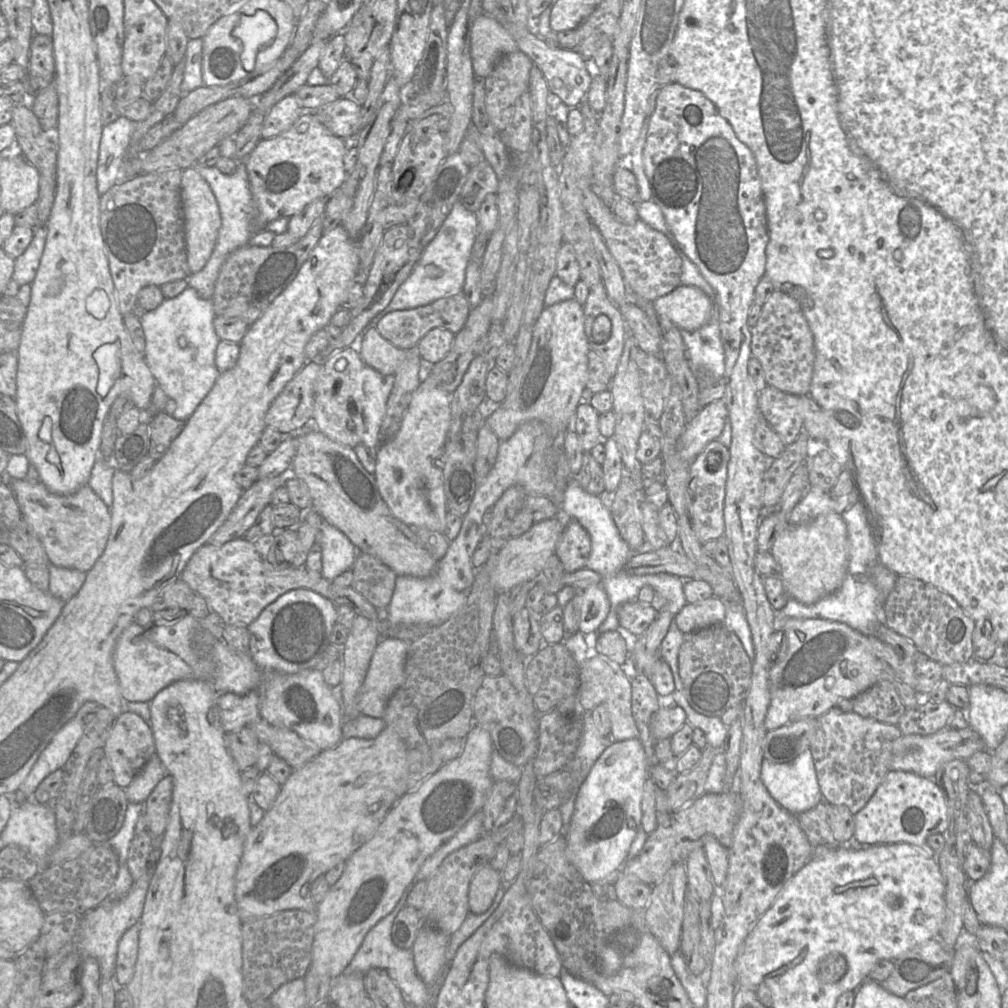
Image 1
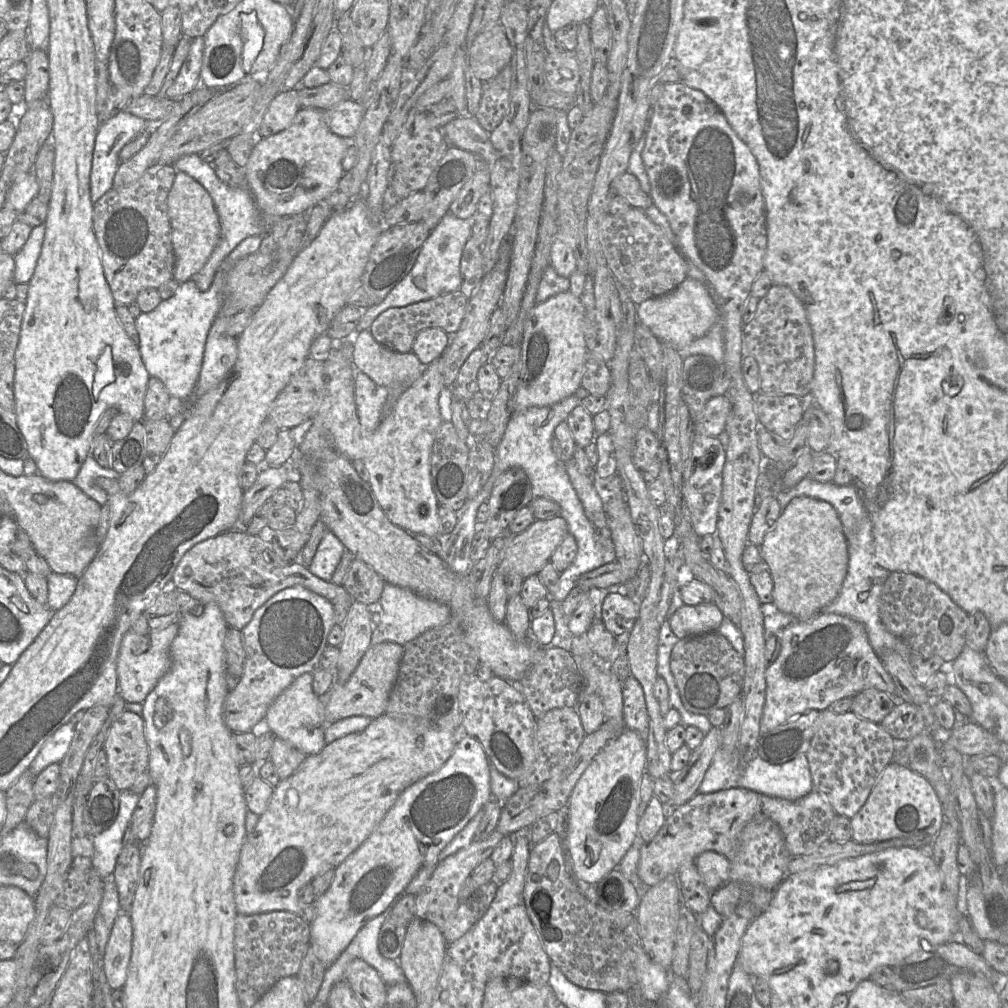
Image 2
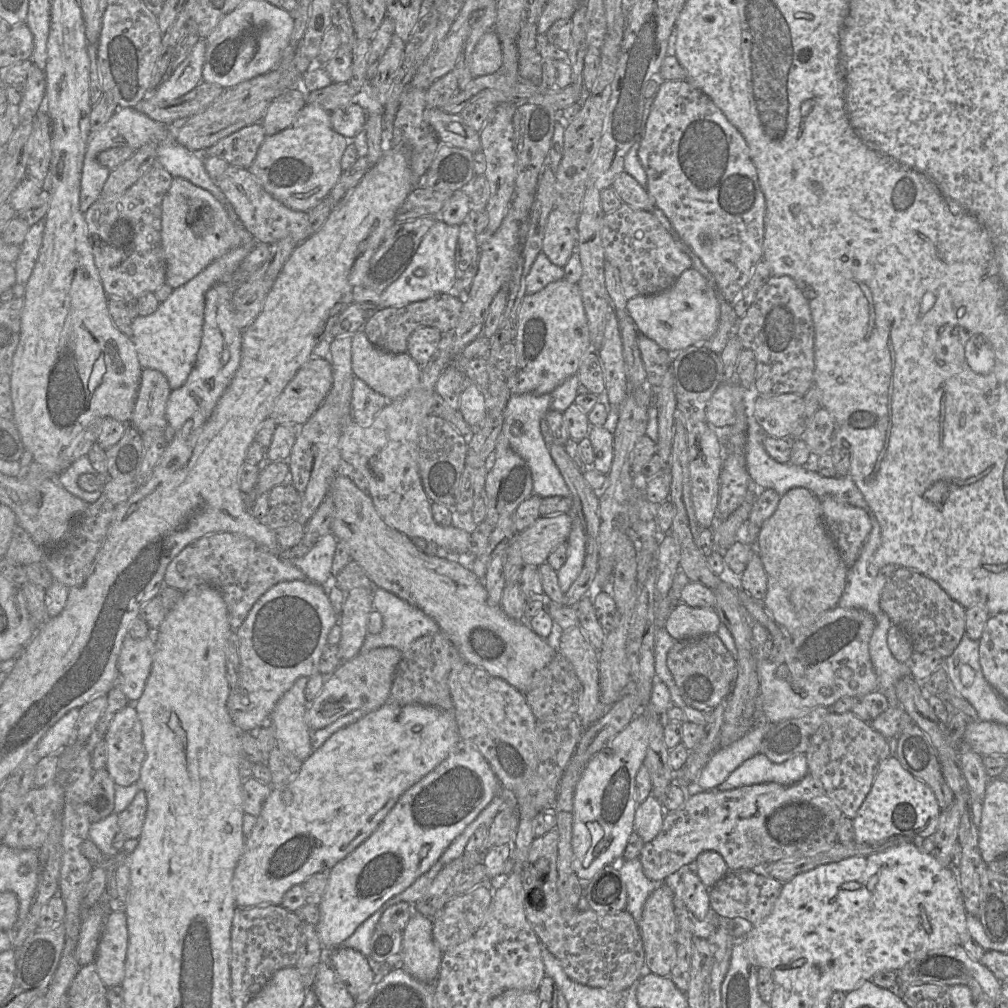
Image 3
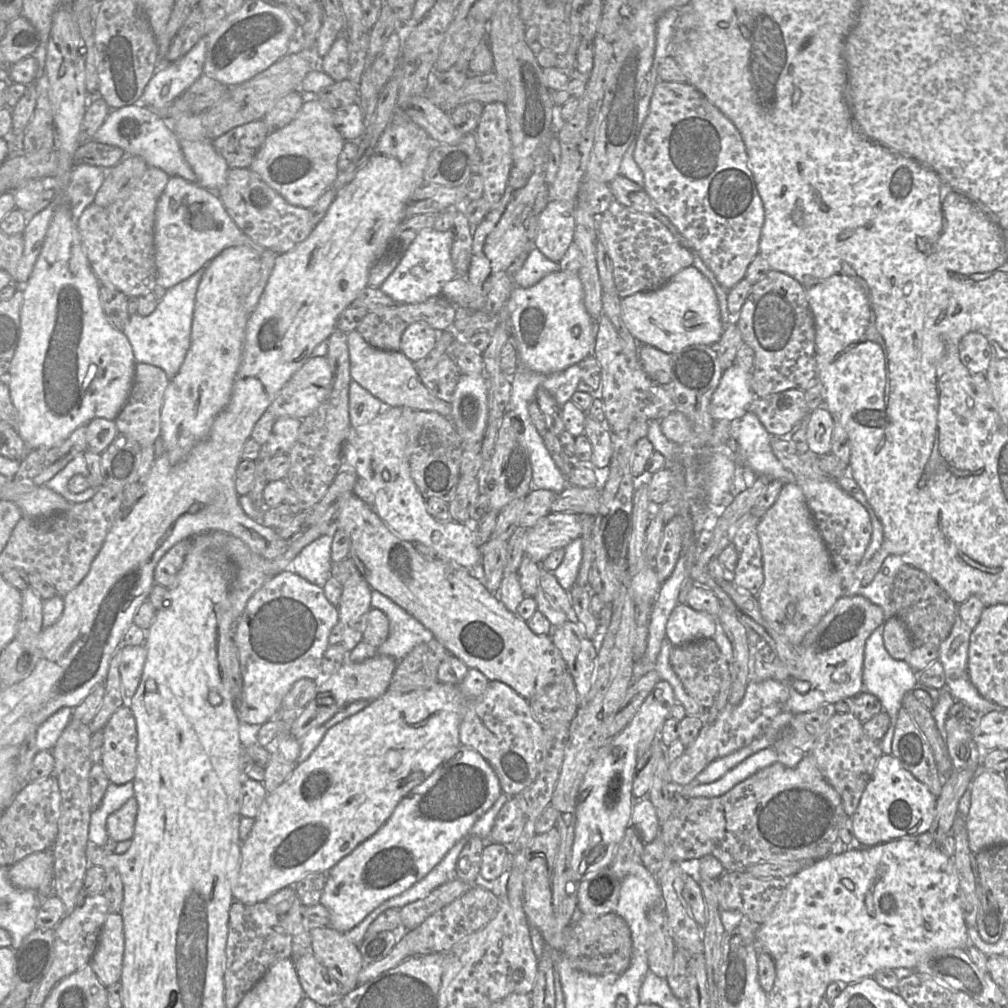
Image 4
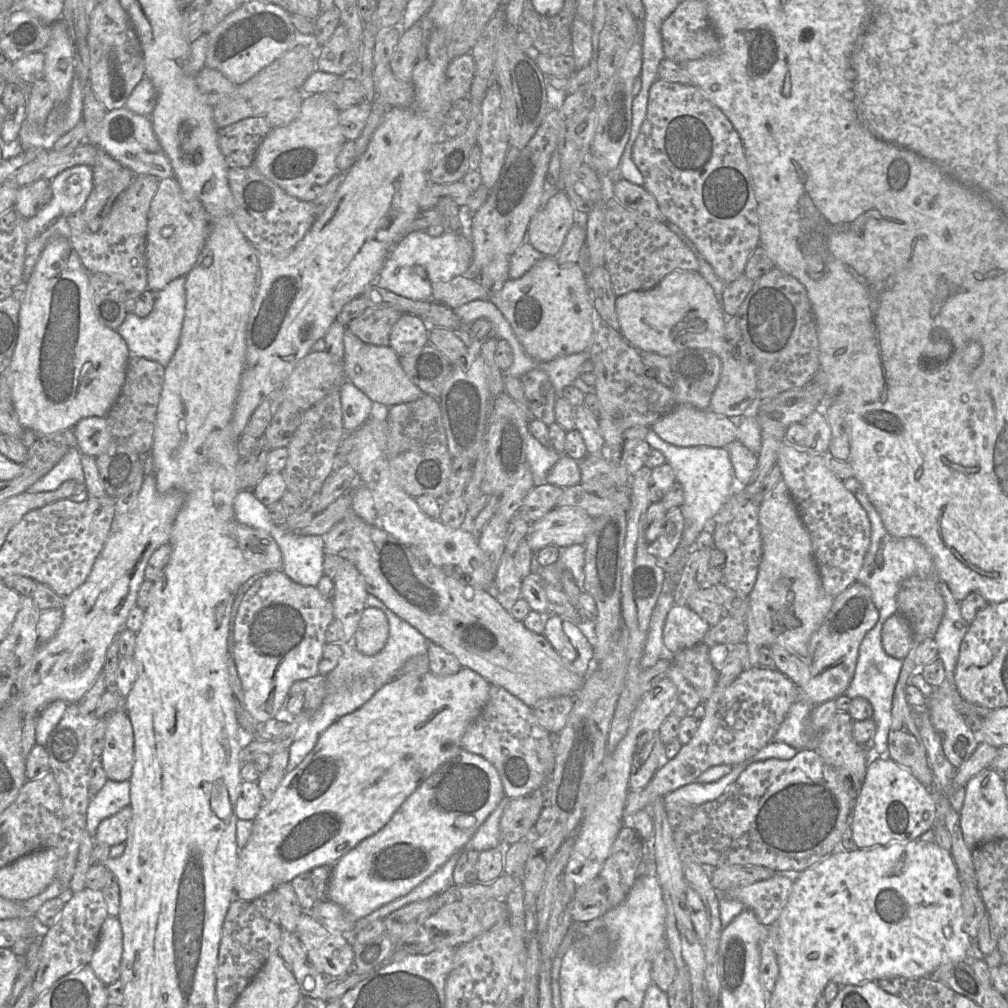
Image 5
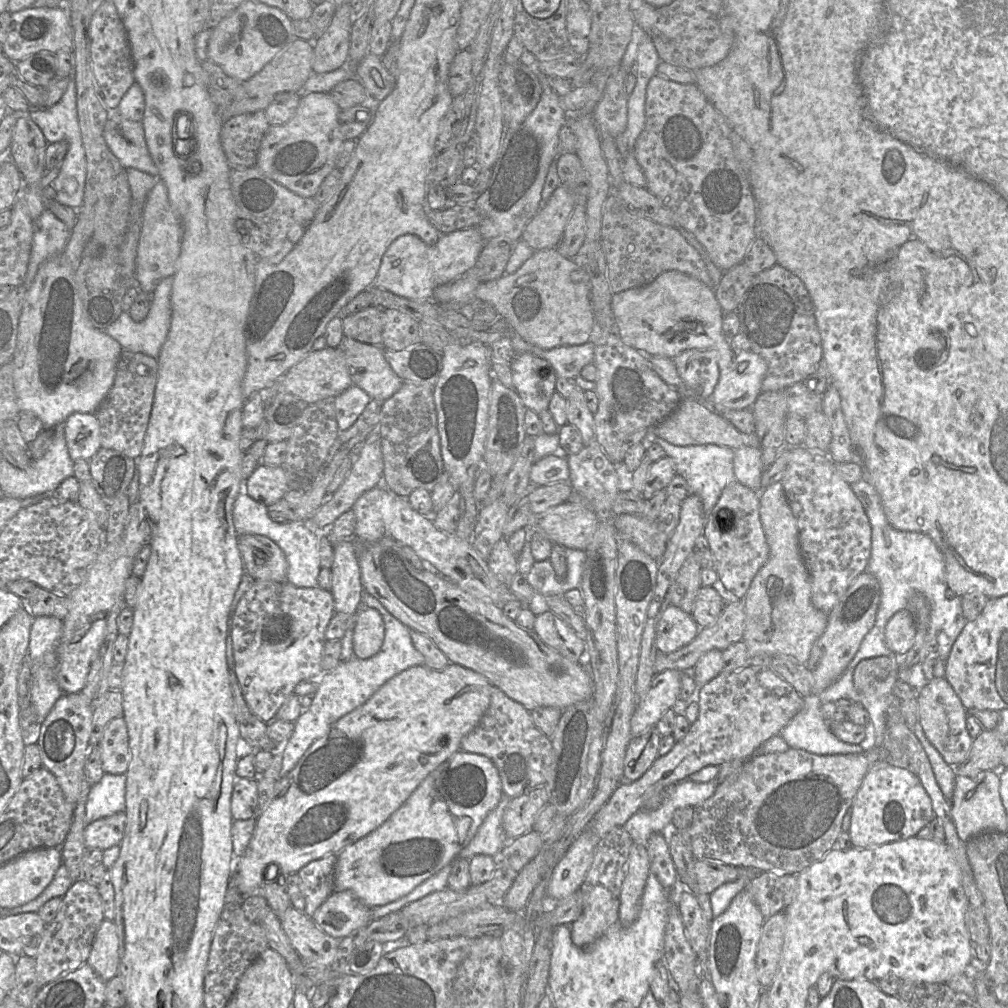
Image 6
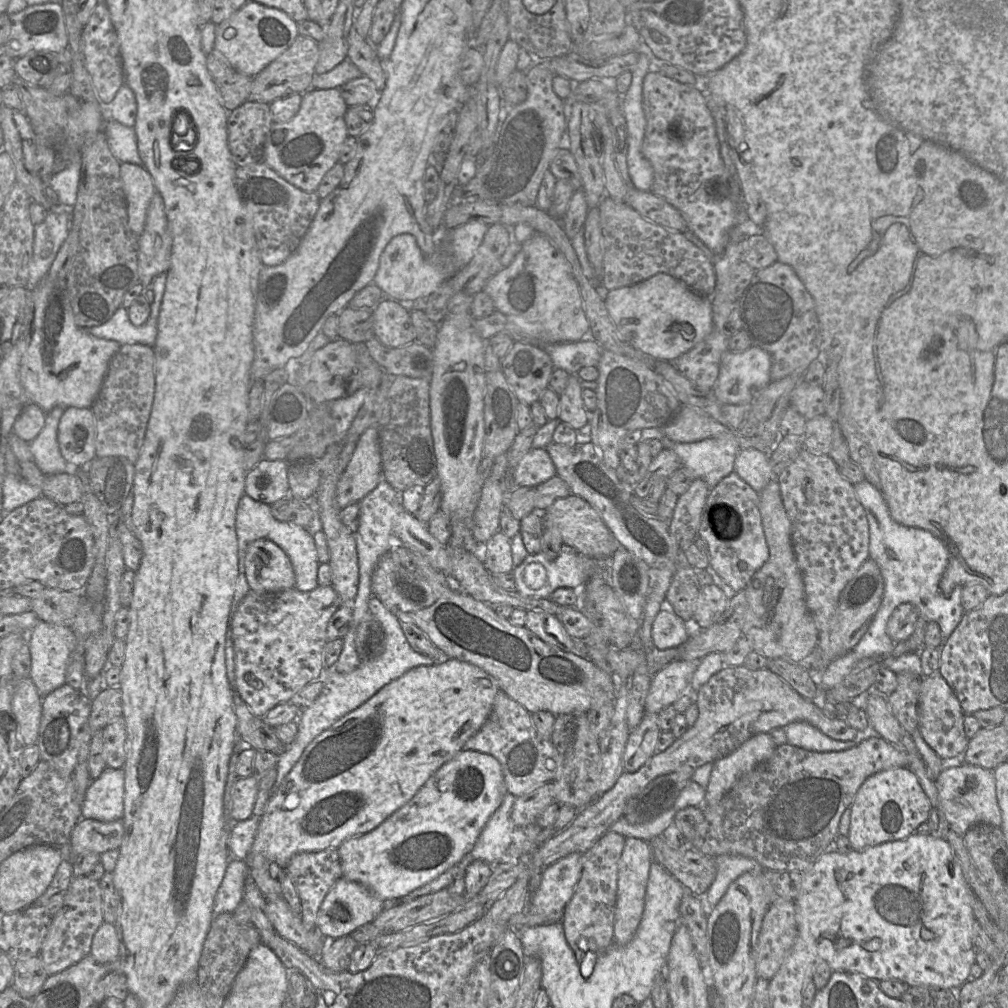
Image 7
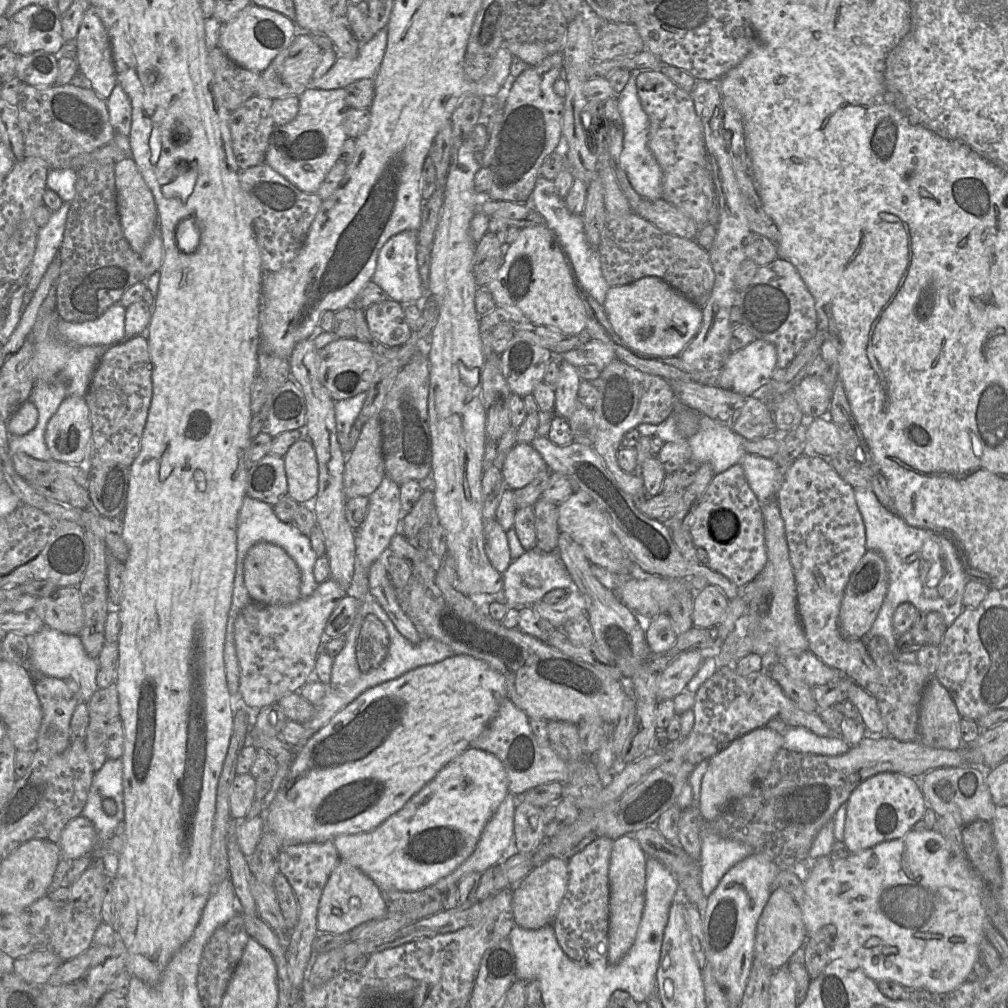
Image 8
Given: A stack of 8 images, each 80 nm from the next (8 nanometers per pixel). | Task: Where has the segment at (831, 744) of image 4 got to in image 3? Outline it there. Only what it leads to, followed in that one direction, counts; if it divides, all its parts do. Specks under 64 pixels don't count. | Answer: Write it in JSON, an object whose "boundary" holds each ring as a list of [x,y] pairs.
{"boundary":[[[830,711],[812,737],[806,756],[809,773],[822,783],[824,789],[834,799],[842,813],[846,817],[854,819],[871,789],[880,764],[890,757],[891,753],[888,739],[874,730],[869,722],[861,720],[852,711],[843,714]]]}

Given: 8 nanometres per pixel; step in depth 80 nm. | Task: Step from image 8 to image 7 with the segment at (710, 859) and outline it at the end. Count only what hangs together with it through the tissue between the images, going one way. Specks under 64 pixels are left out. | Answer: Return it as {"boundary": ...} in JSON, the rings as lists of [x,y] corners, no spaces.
{"boundary":[[[719,855],[714,858],[717,866],[716,877],[705,893],[710,905],[714,907],[724,896],[729,885],[740,875],[762,873],[764,868],[755,860],[739,855]]]}

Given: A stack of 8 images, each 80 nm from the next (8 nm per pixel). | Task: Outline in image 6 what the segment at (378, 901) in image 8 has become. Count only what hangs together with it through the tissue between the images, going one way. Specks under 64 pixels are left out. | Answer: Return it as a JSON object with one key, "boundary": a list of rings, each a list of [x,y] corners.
{"boundary":[[[335,890],[311,916],[318,927],[329,936],[341,939],[354,930],[367,927],[372,920],[372,909],[365,906],[352,892]]]}

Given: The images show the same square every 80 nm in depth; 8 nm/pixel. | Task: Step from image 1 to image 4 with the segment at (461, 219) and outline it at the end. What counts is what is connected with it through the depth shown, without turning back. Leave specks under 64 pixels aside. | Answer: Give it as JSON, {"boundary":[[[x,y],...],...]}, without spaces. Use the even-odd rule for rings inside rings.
{"boundary":[[[433,229],[422,230],[412,242],[398,266],[381,285],[381,290],[390,296],[396,304],[420,303],[427,299],[440,295],[445,283],[457,277],[452,261],[452,245],[454,231],[452,229],[444,232]],[[421,267],[424,269],[422,275],[414,275],[412,269]]]}

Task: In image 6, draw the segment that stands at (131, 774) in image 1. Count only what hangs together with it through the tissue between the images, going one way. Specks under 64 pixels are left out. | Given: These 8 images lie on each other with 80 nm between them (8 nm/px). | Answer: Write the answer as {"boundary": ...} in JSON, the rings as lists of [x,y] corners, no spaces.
{"boundary":[[[123,717],[106,726],[100,741],[102,768],[105,773],[125,774],[131,761],[127,724]]]}

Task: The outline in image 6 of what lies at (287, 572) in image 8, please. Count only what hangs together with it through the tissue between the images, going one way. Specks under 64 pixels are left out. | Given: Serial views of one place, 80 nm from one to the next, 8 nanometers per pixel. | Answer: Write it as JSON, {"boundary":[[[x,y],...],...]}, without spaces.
{"boundary":[[[238,535],[243,568],[253,581],[287,581],[288,562],[281,548],[262,535]]]}

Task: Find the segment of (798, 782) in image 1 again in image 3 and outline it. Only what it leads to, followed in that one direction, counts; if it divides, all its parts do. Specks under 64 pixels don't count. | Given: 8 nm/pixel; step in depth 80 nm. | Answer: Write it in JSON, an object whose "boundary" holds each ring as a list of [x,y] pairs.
{"boundary":[[[758,753],[744,761],[717,789],[725,791],[768,782],[792,785],[802,780],[808,773],[807,756],[804,753],[797,754],[782,763],[774,763],[764,754]]]}

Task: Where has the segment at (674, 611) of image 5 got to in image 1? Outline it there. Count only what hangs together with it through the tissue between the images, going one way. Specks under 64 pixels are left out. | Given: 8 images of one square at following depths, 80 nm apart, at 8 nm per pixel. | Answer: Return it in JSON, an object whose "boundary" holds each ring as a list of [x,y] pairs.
{"boundary":[[[718,597],[693,604],[686,604],[674,617],[680,631],[686,635],[715,625],[722,625],[726,616],[726,605]]]}

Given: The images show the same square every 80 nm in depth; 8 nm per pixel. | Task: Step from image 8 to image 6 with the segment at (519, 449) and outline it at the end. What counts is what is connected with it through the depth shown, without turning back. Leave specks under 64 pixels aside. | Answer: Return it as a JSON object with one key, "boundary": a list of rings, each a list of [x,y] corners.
{"boundary":[[[551,454],[536,460],[530,471],[532,486],[568,482],[570,477],[567,458],[563,454]]]}

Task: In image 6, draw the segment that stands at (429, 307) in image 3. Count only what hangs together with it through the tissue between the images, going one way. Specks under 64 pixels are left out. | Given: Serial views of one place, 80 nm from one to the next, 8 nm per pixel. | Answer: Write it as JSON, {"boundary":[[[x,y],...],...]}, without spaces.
{"boundary":[[[375,306],[342,319],[343,334],[357,341],[382,346],[384,309]]]}

